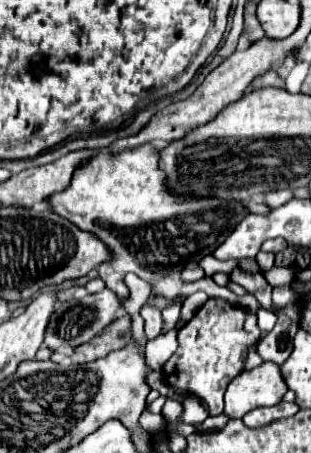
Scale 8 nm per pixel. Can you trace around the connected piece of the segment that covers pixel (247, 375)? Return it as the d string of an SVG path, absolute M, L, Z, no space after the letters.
M263 362L257 368L241 372L227 386L225 414L229 418L243 418L255 408L279 404L285 392L287 386L281 378L279 366L275 362Z

